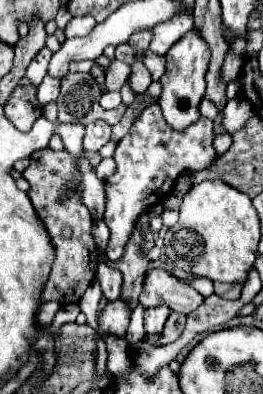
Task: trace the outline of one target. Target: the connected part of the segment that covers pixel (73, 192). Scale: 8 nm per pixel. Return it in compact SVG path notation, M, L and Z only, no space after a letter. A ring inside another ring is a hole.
M49 147L35 151L31 155L31 165L23 171L23 177L31 185L27 195L37 211L37 215L45 223L53 245L57 247L57 257L55 257L51 275L49 275L49 281L43 289L43 297L41 297L43 303L53 301L53 299L59 301L61 305L79 303L81 295L95 279L99 251L97 251L97 245L91 235L93 217L81 197L81 193L83 193L81 191L81 175L83 173L79 171L79 163L75 157L71 157L65 149L53 151ZM65 227L71 229L71 237L67 237L67 239L63 235Z

